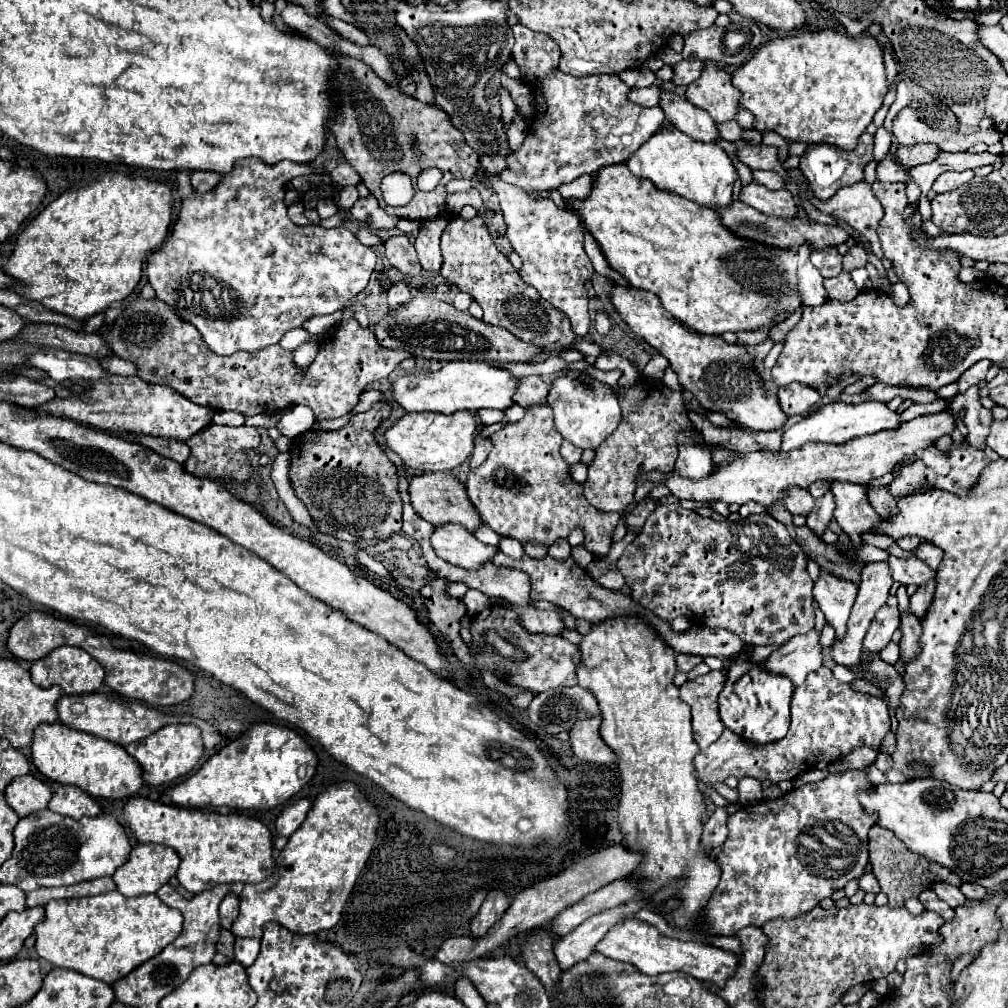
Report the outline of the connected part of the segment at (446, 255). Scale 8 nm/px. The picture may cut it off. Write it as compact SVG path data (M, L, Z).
M451 218L441 236L441 276L455 284L461 292L473 296L473 300L483 308L483 322L507 328L523 342L531 342L537 346L547 346L551 342L573 344L588 341L595 343L590 334L580 338L571 330L571 324L563 312L551 308L535 288L525 284L519 278L519 272L511 266L511 262L495 248L487 226L481 218Z

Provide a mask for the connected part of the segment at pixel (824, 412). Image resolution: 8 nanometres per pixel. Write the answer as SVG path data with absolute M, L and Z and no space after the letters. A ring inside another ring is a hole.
M859 402L859 404L827 404L823 406L817 414L805 418L803 422L791 426L785 430L783 438L781 438L781 454L791 452L795 448L801 448L807 442L827 442L827 444L845 444L853 438L859 436L869 436L869 434L877 434L881 430L897 430L903 424L901 416L893 410L887 408L887 404L883 402Z

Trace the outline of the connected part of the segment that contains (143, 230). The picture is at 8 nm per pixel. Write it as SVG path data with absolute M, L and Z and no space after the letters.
M109 172L103 180L97 180L97 182L91 182L89 186L77 190L77 192L63 192L57 200L53 200L43 212L39 212L35 216L35 220L29 222L29 226L17 236L17 242L15 242L15 250L11 252L7 264L3 266L3 272L7 276L11 276L15 282L17 282L17 288L11 288L15 294L23 296L25 300L35 300L35 302L41 302L47 310L51 312L57 312L57 314L65 314L69 318L75 318L75 320L87 320L99 312L105 312L113 302L121 302L125 300L137 286L137 282L141 280L141 268L143 264L147 262L147 256L159 248L159 244L165 240L167 232L169 232L169 224L171 224L171 190L169 186L161 184L161 182L151 182L147 178L129 178L125 174L119 174L119 172Z

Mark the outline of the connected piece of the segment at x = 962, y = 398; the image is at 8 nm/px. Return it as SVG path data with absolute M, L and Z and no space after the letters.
M975 386L975 388L969 388L965 394L957 394L951 400L949 408L963 418L963 422L965 422L965 426L969 430L967 440L971 444L975 444L977 448L983 448L993 416L979 402L979 388Z

